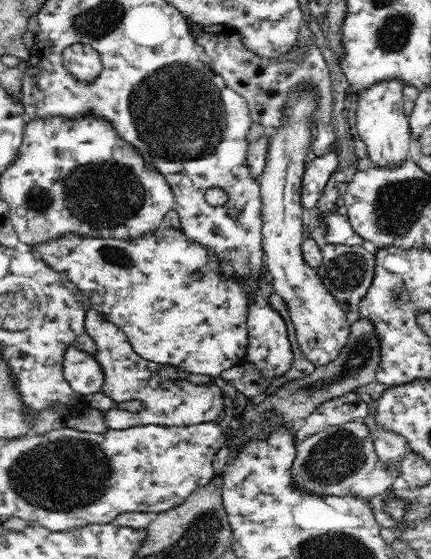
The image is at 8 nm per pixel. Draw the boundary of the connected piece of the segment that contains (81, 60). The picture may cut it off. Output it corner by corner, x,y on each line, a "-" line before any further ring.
73,44
63,49
63,65
72,80
84,87
99,80
104,65
99,52
90,44

